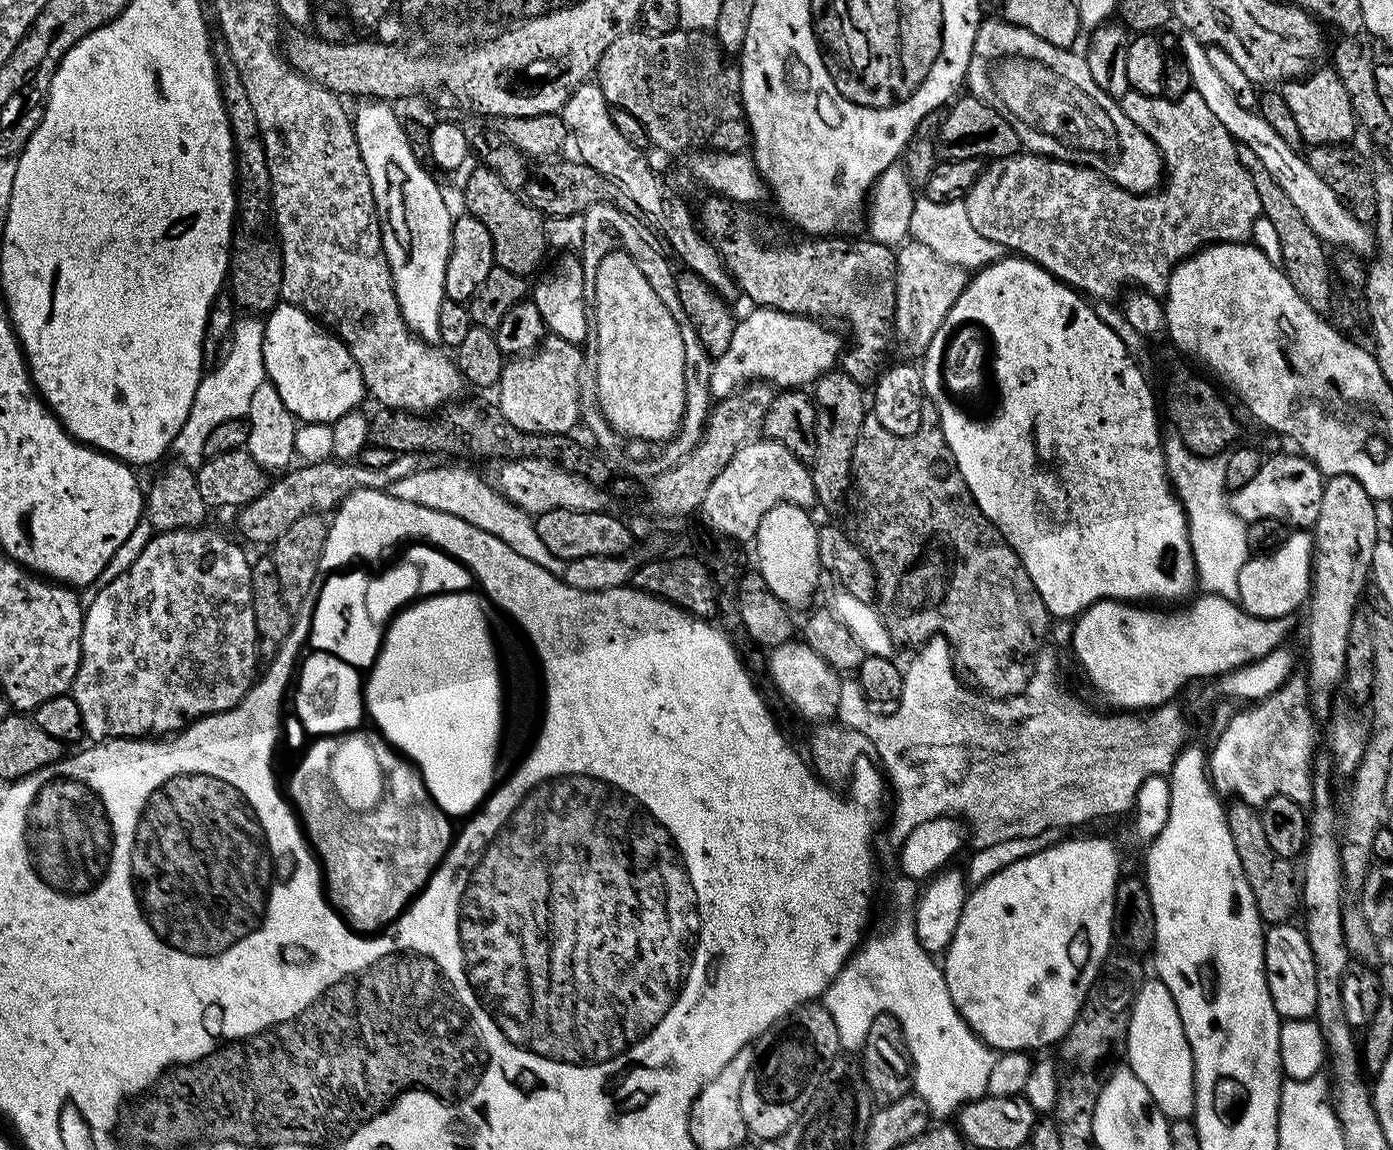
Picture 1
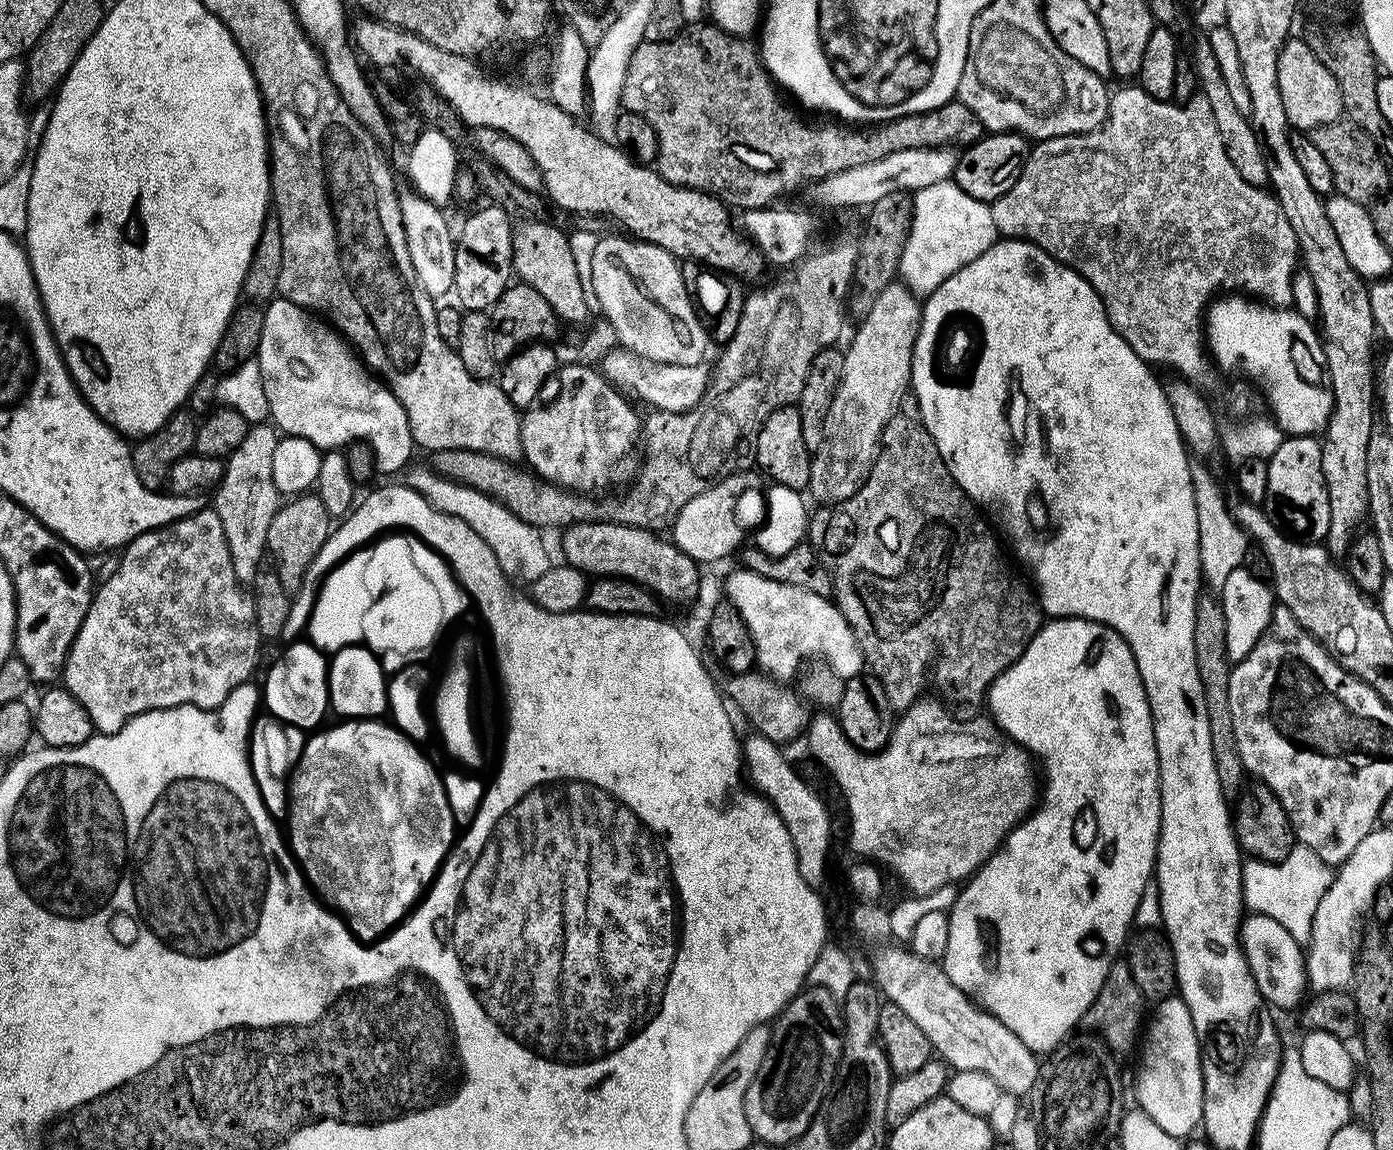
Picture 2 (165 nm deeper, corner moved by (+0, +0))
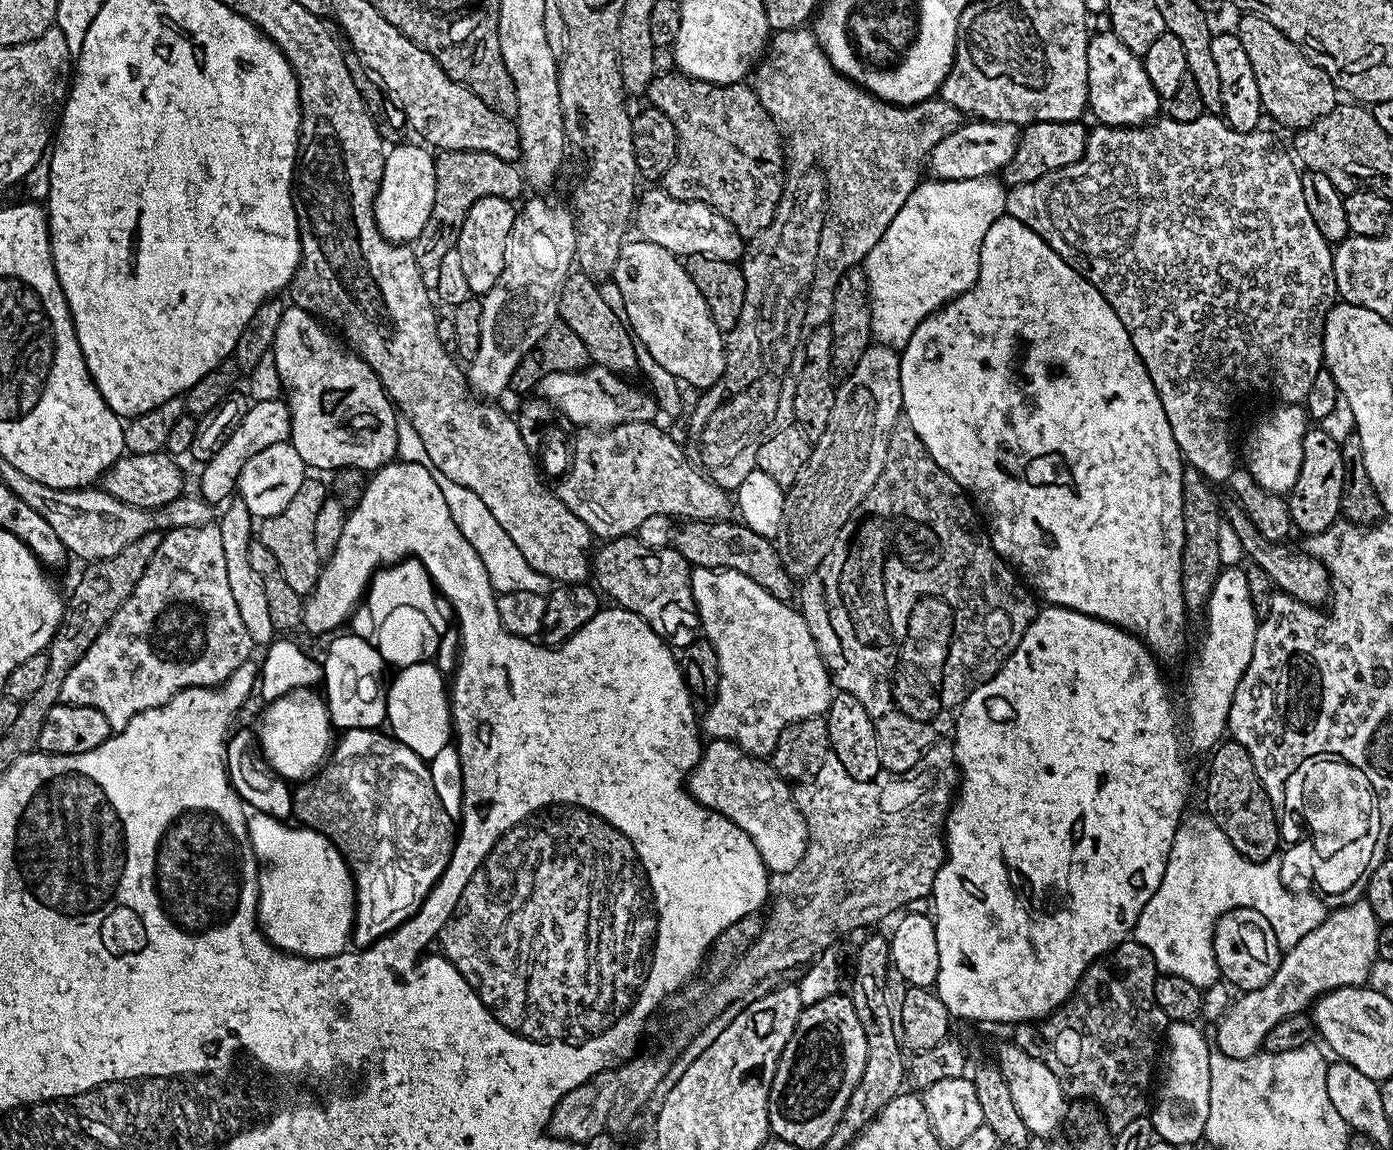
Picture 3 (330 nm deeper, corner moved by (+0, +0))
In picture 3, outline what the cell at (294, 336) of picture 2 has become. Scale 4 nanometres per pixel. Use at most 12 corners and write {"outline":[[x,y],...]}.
{"outline":[[290,304],[271,355],[309,469],[375,472],[398,412],[373,368]]}

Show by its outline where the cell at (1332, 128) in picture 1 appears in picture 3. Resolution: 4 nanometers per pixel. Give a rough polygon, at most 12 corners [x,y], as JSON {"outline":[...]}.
{"outline":[[1250,12],[1234,31],[1260,106],[1299,130],[1338,89],[1299,44]]}

